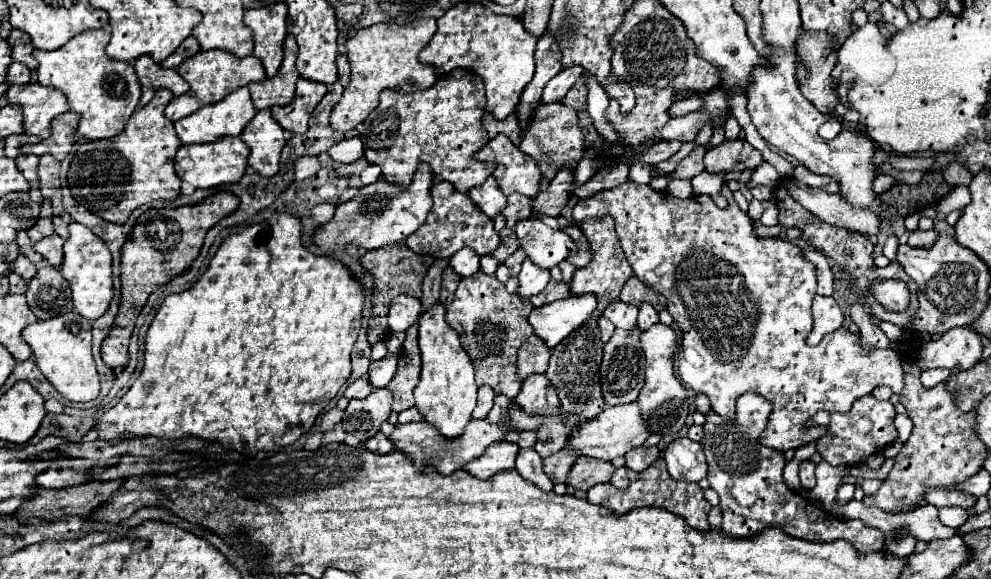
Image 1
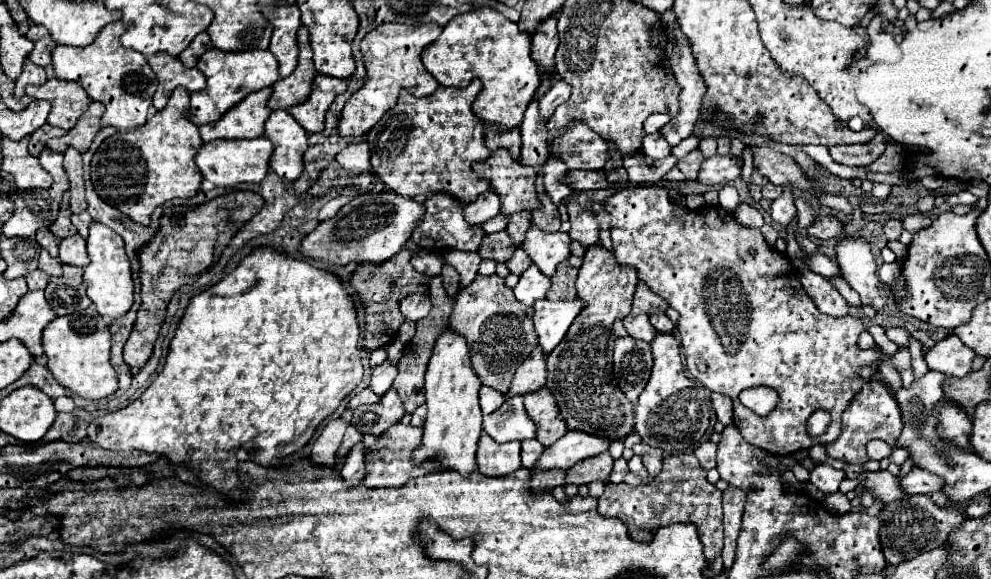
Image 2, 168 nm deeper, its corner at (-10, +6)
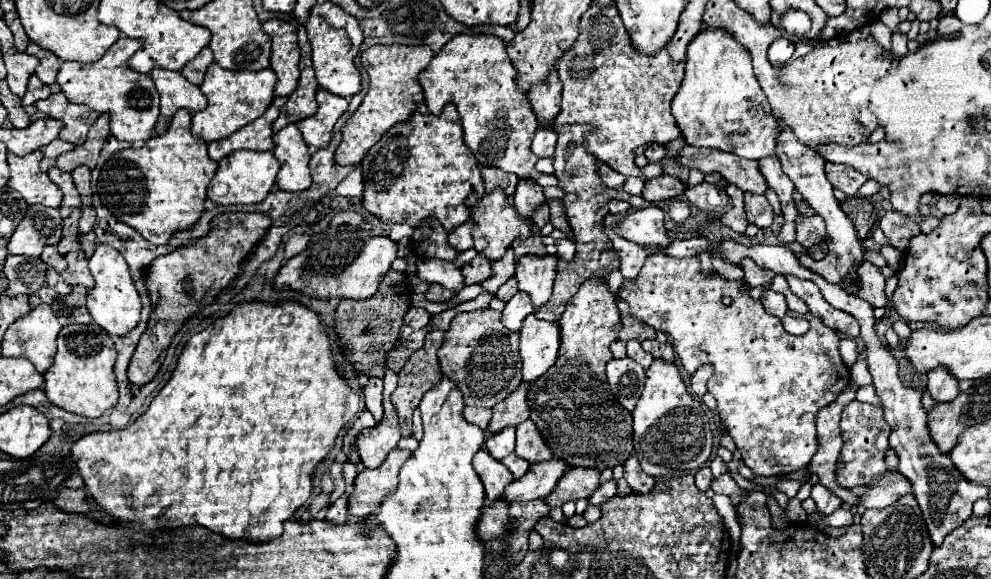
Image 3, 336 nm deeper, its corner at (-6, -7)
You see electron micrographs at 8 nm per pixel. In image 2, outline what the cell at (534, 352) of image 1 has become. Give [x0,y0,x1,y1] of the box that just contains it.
[505,347,547,397]

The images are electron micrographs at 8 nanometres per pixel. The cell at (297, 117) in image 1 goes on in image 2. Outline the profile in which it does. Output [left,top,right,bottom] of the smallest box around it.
[289,75,347,133]

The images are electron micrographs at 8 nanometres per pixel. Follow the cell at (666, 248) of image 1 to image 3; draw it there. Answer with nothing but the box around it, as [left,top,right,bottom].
[615,206,849,476]

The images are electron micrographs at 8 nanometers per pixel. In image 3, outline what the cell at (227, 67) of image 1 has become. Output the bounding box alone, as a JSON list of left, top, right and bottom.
[191,62,277,142]

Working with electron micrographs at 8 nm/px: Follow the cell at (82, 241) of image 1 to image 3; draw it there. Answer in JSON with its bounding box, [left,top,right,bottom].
[87,244,141,336]

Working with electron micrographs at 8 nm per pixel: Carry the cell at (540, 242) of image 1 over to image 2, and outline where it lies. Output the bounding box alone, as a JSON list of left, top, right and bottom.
[521,227,571,277]

